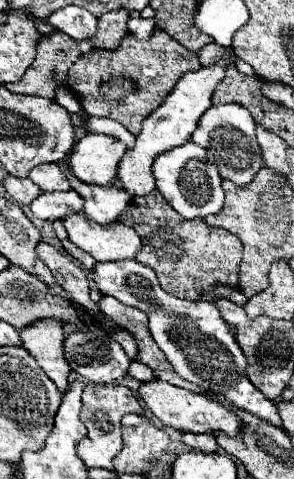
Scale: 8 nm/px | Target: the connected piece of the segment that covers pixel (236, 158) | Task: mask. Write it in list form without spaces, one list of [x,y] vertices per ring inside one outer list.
[[[221,104],[221,106],[211,106],[199,120],[195,132],[193,132],[193,142],[199,146],[205,146],[209,150],[211,162],[219,168],[219,174],[237,186],[247,186],[249,180],[257,174],[257,170],[263,166],[261,150],[257,146],[255,138],[255,122],[253,116],[249,114],[247,108],[241,104]]]

